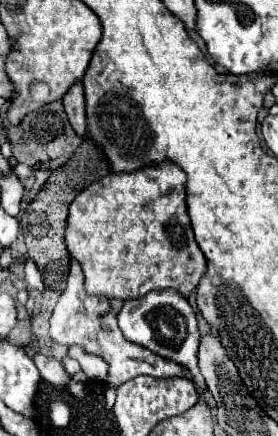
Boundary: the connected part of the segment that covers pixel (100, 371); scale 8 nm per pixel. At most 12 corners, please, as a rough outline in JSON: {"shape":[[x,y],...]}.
{"shape":[[71,347],[69,357],[77,359],[89,379],[103,381],[107,363],[101,357]]}

